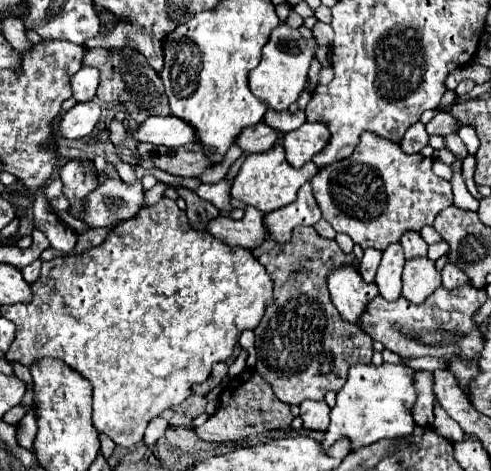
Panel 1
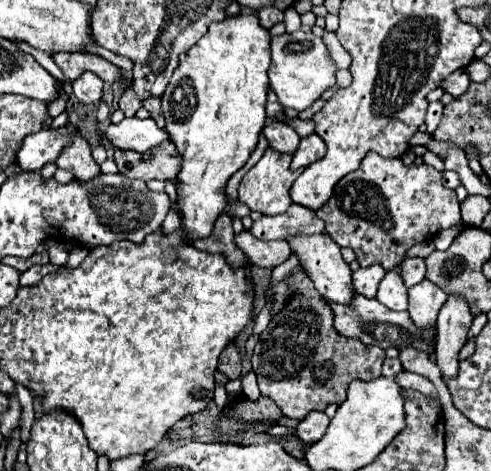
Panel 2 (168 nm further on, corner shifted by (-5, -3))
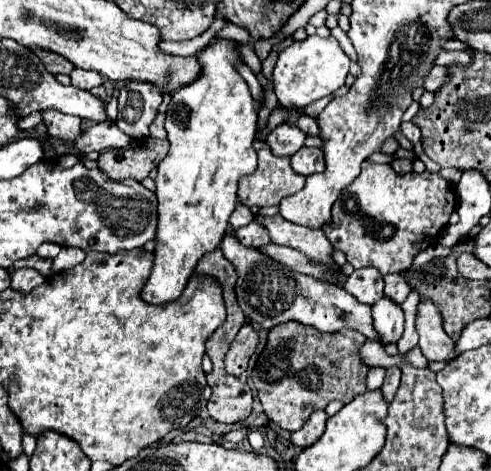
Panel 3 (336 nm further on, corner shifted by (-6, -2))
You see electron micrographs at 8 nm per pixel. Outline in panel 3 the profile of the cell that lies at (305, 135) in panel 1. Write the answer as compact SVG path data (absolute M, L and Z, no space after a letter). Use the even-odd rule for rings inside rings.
M303 147L291 157L291 167L305 177L311 173L319 173L325 169L323 151L319 147Z

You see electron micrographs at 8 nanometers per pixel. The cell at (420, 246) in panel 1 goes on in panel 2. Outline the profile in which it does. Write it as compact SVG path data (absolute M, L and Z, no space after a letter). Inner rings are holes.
M406 258L400 266L400 276L404 280L404 286L406 288L412 288L414 284L422 282L424 280L424 260L422 258Z

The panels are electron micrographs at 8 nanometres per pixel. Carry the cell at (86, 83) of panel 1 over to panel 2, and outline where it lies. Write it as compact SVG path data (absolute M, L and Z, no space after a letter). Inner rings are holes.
M84 72L82 76L78 76L72 82L72 90L74 90L74 96L84 104L100 102L100 98L102 98L102 80L94 72Z

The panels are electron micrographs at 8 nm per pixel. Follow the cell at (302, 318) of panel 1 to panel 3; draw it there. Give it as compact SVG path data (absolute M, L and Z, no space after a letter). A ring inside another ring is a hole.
M295 321L273 327L269 331L265 351L251 373L267 417L287 431L297 431L313 411L325 409L331 401L349 403L355 395L365 393L365 379L371 369L359 355L365 341L367 339L363 335L349 329L339 333L321 333L315 331L315 327Z

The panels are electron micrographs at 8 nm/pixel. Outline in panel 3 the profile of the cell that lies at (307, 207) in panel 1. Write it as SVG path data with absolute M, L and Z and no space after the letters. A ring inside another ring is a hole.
M253 219L249 225L237 229L235 235L245 247L261 247L261 245L267 245L271 241L267 235L267 229L257 219Z

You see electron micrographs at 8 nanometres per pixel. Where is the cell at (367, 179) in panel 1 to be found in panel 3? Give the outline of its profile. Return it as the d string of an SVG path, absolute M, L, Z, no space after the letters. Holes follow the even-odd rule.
M367 161L363 163L361 175L341 191L339 199L333 205L331 223L325 223L323 231L333 243L333 247L347 255L347 261L355 269L375 267L381 271L381 275L401 273L411 267L411 261L419 251L437 243L439 233L449 223L449 215L455 211L455 203L457 199L453 187L437 173L409 171L407 175L399 175L393 171L391 165L379 165Z

